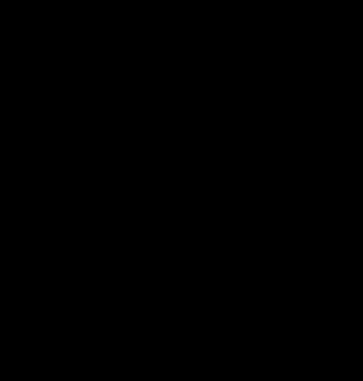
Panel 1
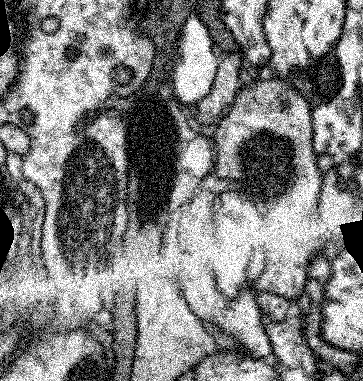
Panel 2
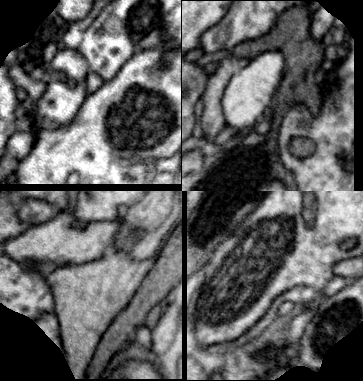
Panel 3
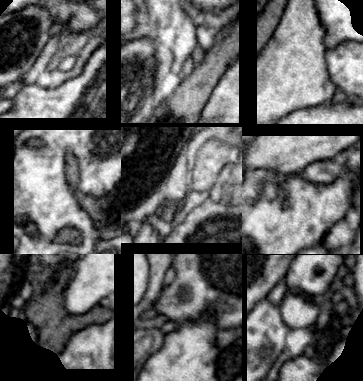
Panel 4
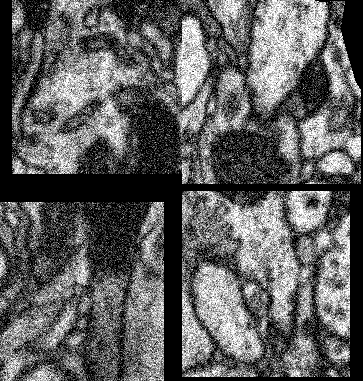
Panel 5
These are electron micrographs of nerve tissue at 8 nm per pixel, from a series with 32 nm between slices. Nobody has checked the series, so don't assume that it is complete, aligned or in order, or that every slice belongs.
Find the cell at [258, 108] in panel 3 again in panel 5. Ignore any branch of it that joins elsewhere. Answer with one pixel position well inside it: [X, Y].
[184, 67]

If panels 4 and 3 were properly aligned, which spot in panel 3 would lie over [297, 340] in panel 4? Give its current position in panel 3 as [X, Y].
[72, 37]

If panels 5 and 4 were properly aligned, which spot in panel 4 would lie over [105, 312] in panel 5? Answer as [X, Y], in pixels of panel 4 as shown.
[206, 69]

